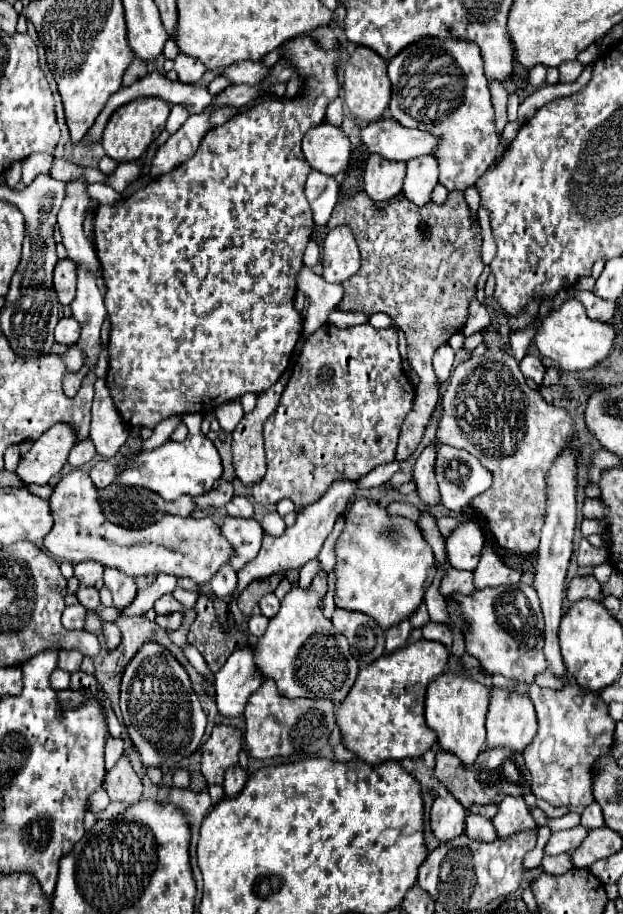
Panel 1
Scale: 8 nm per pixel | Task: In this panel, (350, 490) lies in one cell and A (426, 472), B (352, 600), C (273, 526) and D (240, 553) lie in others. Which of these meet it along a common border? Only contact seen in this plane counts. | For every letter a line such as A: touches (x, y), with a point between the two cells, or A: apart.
A: apart
B: touches (349, 506)
C: touches (276, 535)
D: touches (256, 555)

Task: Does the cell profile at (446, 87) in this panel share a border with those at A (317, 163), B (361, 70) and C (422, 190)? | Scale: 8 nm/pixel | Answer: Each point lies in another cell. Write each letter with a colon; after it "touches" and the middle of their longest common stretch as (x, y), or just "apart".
A: apart
B: touches (390, 83)
C: touches (437, 167)

